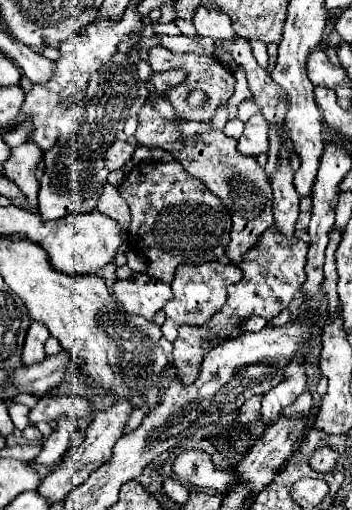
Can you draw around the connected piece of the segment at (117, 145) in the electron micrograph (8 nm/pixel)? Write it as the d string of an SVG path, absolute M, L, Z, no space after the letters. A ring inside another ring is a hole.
M113 141L109 145L109 149L105 151L103 159L105 159L105 165L109 171L115 171L115 169L121 169L133 155L135 147L129 145L127 141Z

